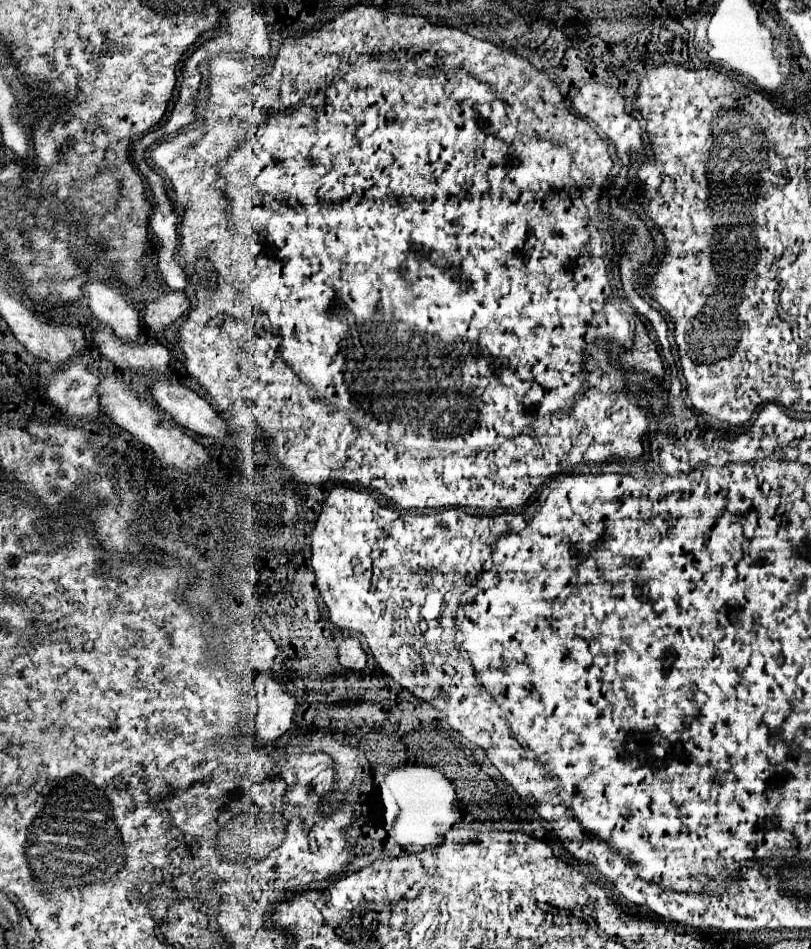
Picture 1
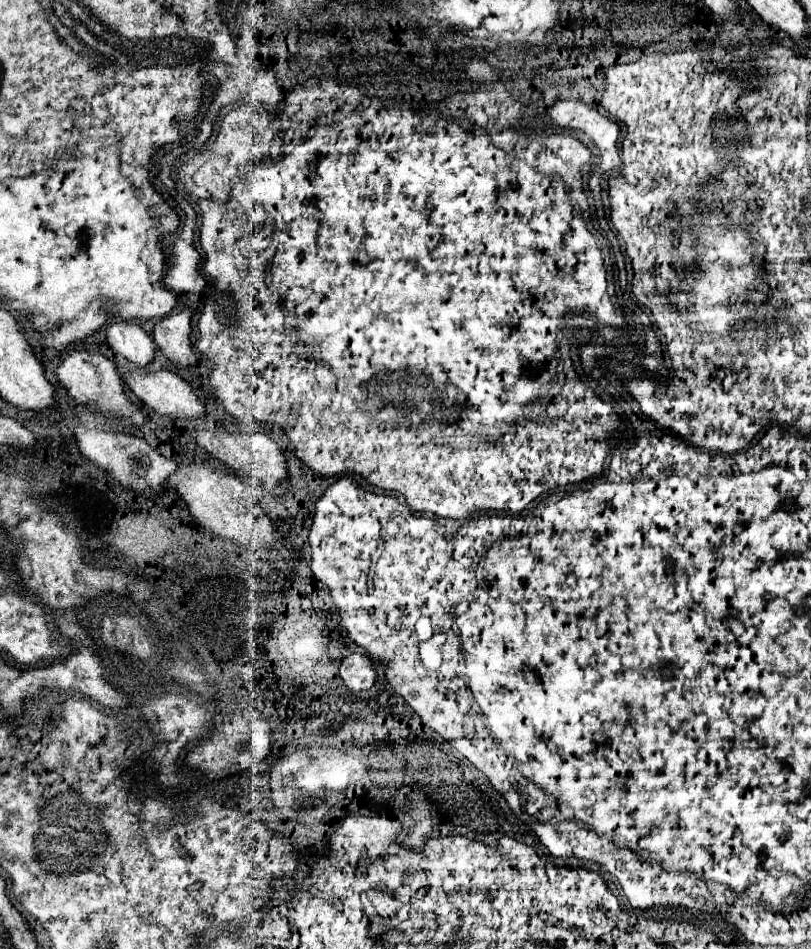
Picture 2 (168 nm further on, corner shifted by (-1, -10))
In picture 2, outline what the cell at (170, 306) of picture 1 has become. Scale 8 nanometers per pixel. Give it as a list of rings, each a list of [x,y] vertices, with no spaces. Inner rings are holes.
[[[179,311],[165,315],[153,329],[153,341],[163,351],[167,359],[171,359],[179,367],[187,367],[195,363],[195,353],[189,341],[191,335],[191,313]]]

